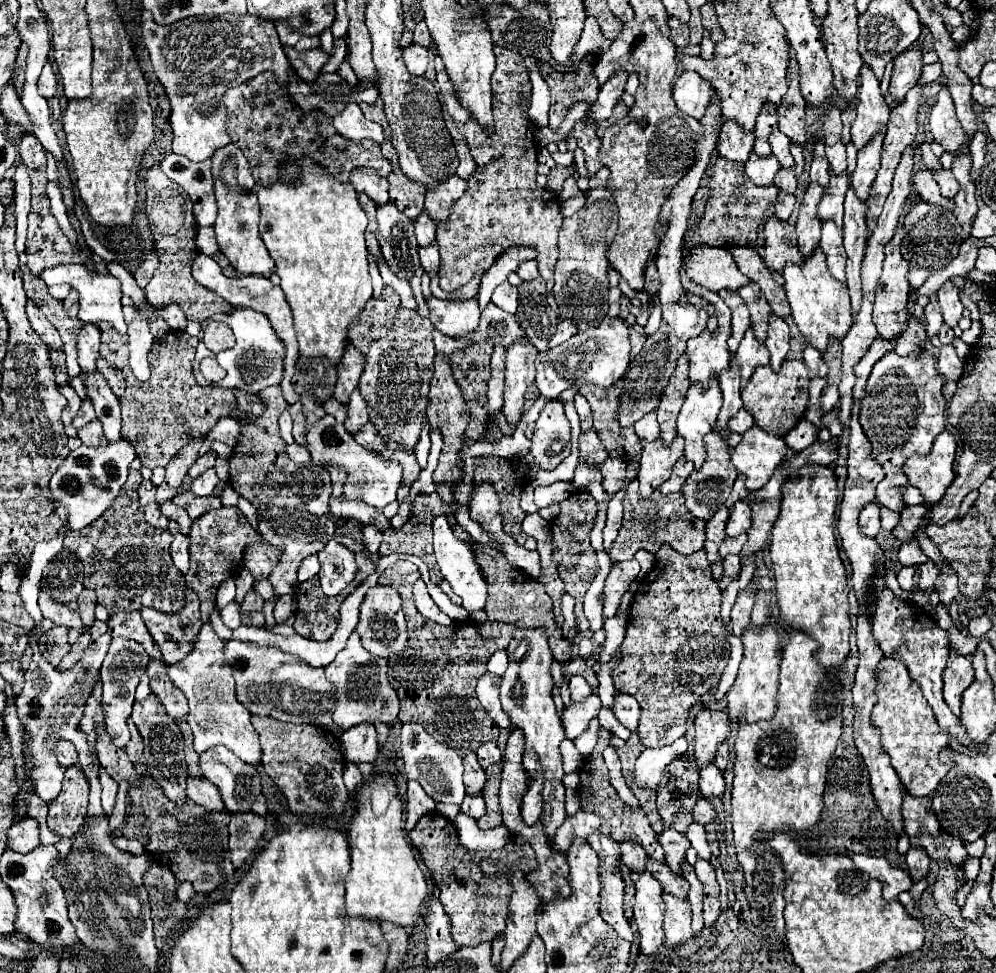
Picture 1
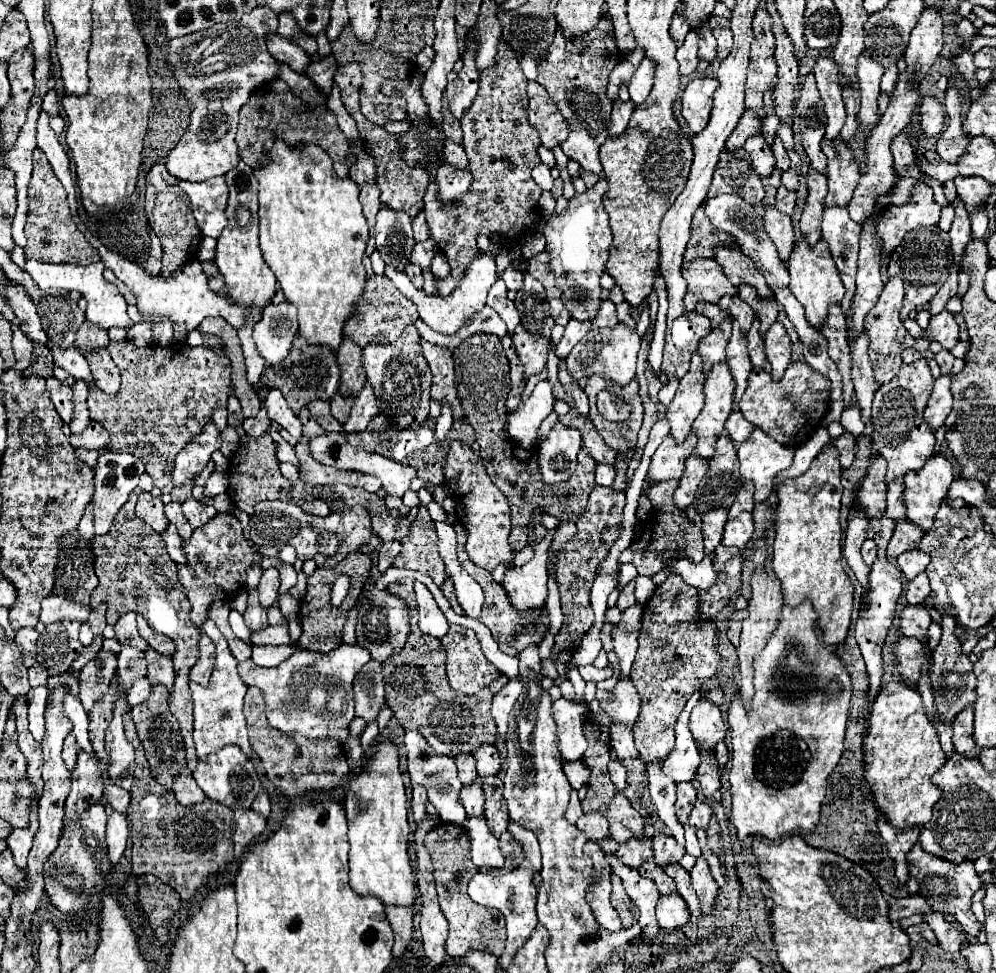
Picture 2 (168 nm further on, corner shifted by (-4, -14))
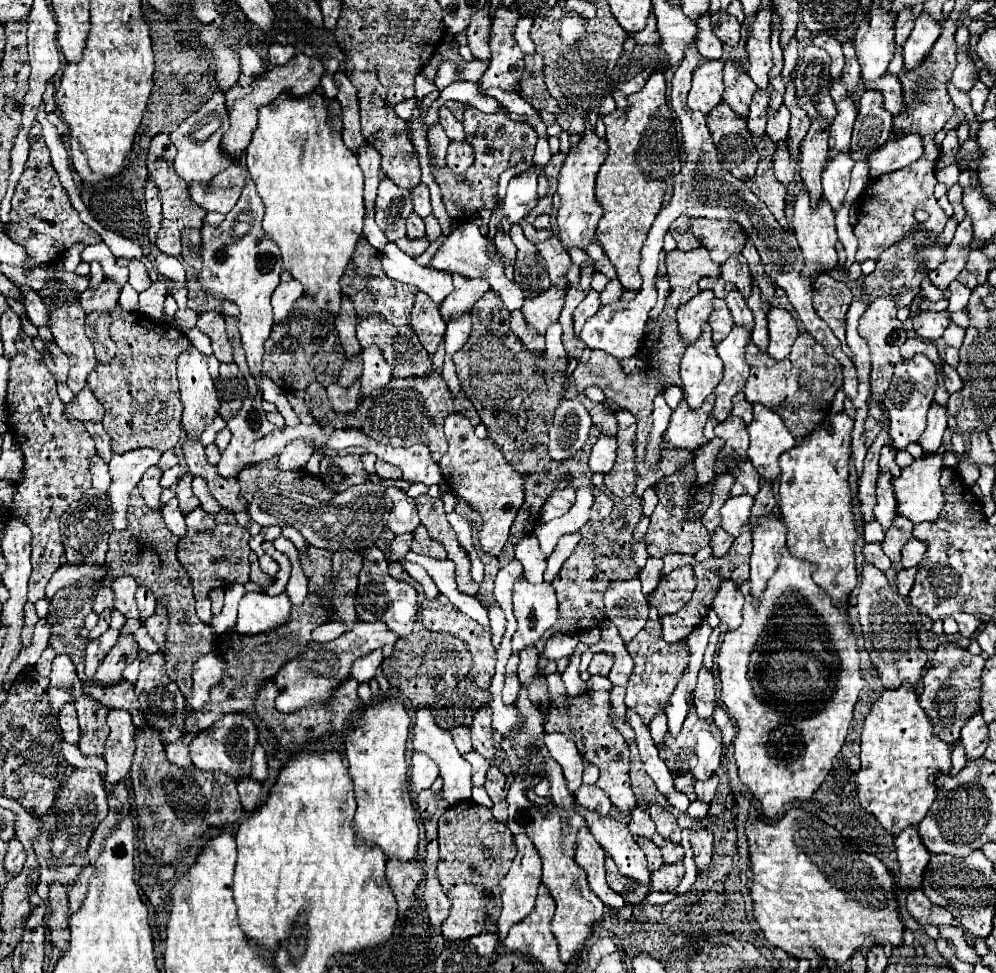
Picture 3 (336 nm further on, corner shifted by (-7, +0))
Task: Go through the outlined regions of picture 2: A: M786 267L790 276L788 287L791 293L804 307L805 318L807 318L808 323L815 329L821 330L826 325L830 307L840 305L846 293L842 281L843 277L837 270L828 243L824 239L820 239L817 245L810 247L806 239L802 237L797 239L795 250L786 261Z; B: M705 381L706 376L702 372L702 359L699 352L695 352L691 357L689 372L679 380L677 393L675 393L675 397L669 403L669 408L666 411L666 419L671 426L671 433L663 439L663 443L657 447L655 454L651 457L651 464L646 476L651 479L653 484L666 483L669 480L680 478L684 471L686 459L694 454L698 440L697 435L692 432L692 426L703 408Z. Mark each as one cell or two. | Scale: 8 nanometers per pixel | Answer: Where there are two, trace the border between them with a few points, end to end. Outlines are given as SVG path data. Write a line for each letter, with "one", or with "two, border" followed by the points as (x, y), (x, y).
A: one
B: two, border (691, 432), (679, 443), (672, 438), (670, 433)

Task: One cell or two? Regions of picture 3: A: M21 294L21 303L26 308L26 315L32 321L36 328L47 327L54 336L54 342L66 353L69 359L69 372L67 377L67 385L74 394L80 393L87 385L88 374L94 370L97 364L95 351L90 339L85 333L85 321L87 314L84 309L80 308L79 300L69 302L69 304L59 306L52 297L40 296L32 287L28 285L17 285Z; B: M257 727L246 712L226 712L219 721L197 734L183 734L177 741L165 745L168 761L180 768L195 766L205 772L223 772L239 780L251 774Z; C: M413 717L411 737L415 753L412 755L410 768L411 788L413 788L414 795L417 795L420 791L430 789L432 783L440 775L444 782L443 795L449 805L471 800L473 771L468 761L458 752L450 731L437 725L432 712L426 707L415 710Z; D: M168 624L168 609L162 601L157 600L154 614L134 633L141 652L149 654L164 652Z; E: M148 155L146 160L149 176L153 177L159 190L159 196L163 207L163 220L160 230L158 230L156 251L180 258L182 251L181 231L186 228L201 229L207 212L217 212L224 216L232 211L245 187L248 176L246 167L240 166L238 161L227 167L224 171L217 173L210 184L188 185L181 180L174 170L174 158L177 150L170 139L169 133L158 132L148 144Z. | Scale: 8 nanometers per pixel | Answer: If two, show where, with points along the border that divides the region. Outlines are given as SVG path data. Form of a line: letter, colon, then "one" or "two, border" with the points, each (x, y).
A: two, border (42, 296), (41, 300), (46, 306), (50, 322), (48, 324), (49, 327)
B: two, border (195, 734), (188, 745), (188, 754), (193, 765)
C: two, border (415, 752), (425, 752), (434, 762), (439, 774)
D: two, border (144, 626), (149, 636), (158, 646), (159, 651)
E: two, border (190, 185), (189, 195), (207, 211)

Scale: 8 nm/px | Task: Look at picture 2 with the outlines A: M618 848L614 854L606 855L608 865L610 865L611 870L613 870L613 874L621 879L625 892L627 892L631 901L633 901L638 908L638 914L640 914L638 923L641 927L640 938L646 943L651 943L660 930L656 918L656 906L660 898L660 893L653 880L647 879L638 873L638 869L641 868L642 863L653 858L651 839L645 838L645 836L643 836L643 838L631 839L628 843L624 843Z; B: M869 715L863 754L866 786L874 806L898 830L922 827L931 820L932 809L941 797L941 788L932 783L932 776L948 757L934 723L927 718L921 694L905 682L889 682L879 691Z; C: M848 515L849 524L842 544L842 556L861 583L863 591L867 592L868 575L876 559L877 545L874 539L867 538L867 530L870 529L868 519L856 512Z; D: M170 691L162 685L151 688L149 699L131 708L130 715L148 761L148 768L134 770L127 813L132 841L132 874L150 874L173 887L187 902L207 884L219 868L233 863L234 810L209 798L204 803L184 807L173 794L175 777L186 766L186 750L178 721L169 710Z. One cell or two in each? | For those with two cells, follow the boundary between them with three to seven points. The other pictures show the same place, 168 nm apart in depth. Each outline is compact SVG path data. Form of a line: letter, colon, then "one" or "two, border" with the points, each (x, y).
A: two, border (613, 854), (625, 863), (637, 870)
B: one
C: two, border (868, 538), (861, 544), (859, 552), (860, 557), (869, 567)
D: two, border (148, 767), (150, 774), (160, 784), (171, 790)

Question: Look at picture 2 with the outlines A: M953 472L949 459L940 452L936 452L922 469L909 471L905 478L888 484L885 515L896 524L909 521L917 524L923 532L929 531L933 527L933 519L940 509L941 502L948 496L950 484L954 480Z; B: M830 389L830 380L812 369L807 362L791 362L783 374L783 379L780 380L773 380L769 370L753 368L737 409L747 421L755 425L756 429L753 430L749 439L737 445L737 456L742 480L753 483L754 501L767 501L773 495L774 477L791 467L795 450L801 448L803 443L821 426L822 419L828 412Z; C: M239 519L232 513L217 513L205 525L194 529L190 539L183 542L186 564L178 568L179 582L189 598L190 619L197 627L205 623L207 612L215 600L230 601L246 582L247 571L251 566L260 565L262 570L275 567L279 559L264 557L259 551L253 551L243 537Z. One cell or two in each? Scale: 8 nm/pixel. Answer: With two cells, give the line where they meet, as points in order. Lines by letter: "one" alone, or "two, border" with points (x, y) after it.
A: two, border (904, 478), (903, 501), (908, 520)
B: two, border (756, 428), (760, 428), (774, 440), (790, 446), (794, 450)
C: one

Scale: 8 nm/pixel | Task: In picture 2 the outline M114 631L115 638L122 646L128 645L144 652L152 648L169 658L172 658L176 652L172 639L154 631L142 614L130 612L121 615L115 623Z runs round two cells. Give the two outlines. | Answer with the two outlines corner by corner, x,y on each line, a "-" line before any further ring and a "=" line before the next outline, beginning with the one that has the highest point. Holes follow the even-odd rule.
132,612
121,615
114,626
115,638
119,640
122,646
128,645
147,651
150,648
149,643
143,639
136,623
136,614
=
136,614
136,623
140,635
149,643
150,648
161,653
161,655
166,655
169,658
173,657
176,652
176,646
174,646
172,639
169,639
161,632
154,631
142,614

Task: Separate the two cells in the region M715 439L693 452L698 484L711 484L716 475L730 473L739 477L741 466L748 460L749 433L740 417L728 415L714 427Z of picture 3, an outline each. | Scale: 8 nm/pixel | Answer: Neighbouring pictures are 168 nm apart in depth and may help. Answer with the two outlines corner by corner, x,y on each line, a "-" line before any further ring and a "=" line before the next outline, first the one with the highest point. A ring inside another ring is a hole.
731,414
724,421
716,423
714,434
725,442
715,463
715,474
730,473
733,478
739,477
741,466
748,460
747,425
740,417
=
719,437
712,439
704,447
699,447
698,450
693,452
698,484
705,486
711,484
715,479
715,463
717,461
720,450
725,446
725,442
720,440

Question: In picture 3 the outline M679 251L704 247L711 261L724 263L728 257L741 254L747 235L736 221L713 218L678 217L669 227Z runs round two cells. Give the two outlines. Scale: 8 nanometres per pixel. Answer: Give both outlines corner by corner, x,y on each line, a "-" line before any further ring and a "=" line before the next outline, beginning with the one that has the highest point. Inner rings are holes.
681,216
669,227
669,232
676,241
679,251
693,251
701,247
698,239
690,232
690,220
689,217
=
691,218
690,232
708,250
711,261
724,263
728,257
741,254
747,235
736,221
713,218

